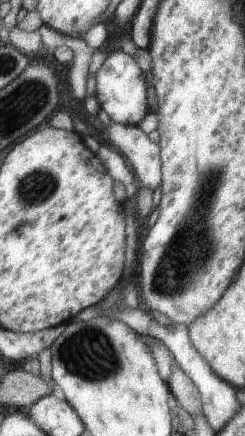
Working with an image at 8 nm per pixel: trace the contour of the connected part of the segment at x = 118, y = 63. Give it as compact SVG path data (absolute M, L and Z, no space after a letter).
M115 50L108 54L99 72L94 74L97 83L97 94L101 110L109 115L109 119L116 124L140 124L147 114L147 86L141 74L139 64L125 52Z

